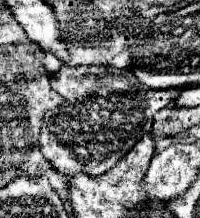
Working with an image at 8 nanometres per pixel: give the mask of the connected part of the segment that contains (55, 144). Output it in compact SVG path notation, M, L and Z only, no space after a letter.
M63 64L57 74L49 76L49 82L67 82L67 98L53 110L53 126L41 128L39 150L65 176L77 172L105 174L143 136L145 122L177 94L175 88L147 88L127 68L119 70L103 64L75 68Z

